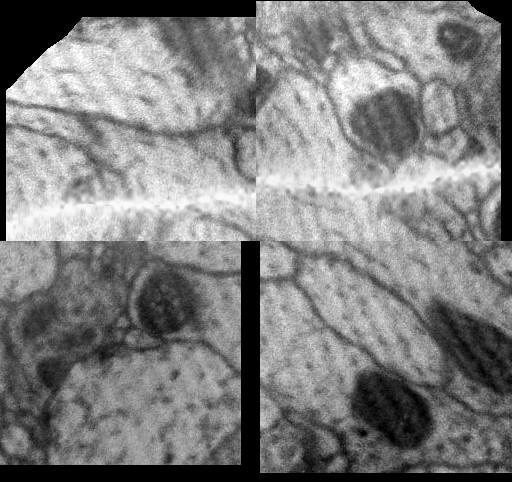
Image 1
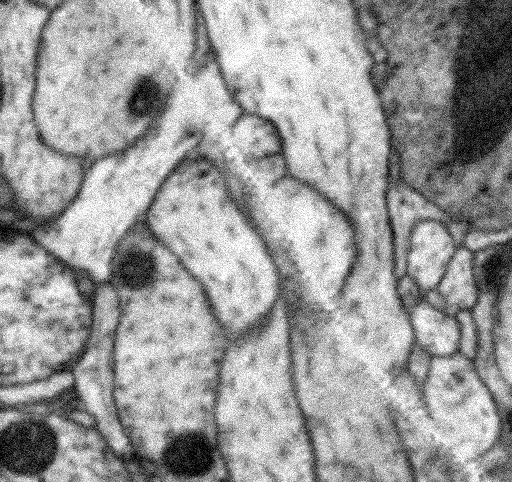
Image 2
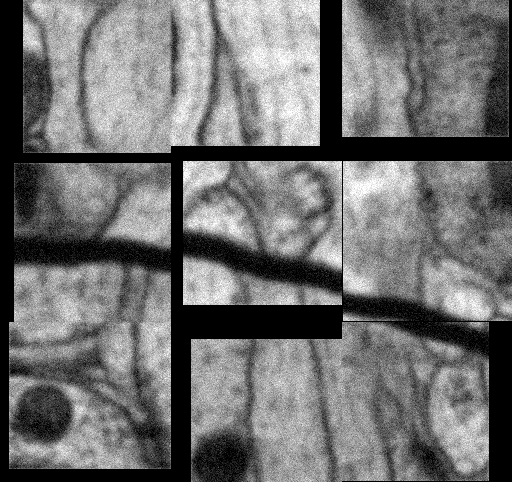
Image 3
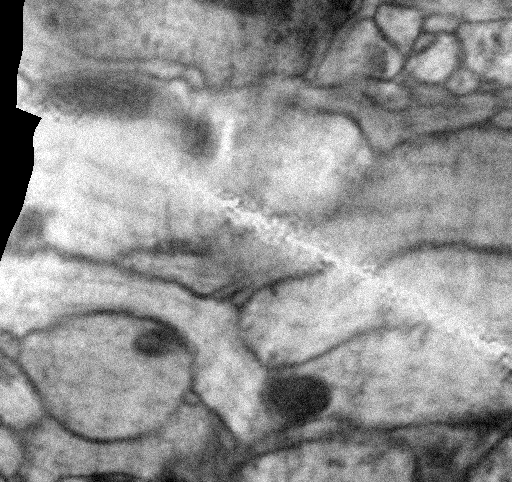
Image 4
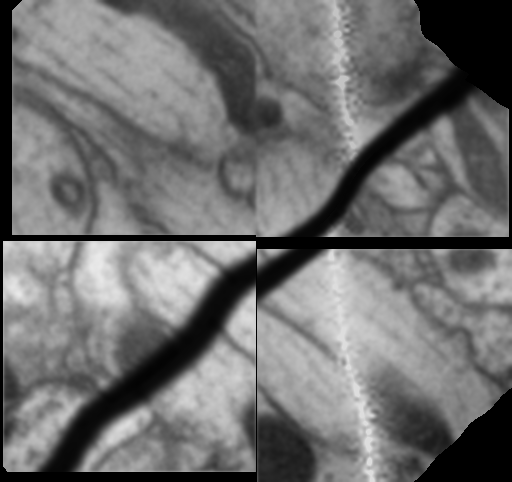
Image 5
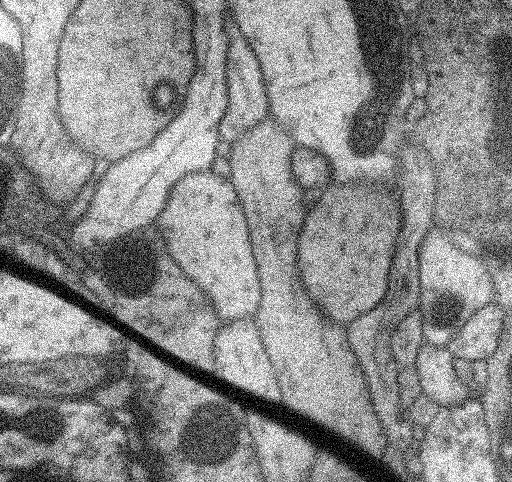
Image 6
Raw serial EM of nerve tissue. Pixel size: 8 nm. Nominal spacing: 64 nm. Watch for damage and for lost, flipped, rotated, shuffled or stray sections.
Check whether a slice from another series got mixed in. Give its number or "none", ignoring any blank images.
none

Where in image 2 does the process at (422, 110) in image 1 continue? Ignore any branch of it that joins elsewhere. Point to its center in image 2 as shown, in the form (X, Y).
(457, 288)

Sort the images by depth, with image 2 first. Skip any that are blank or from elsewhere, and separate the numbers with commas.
2, 3, 4, 6, 5, 1

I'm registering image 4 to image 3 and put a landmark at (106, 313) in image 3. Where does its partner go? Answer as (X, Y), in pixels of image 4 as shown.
(374, 458)

